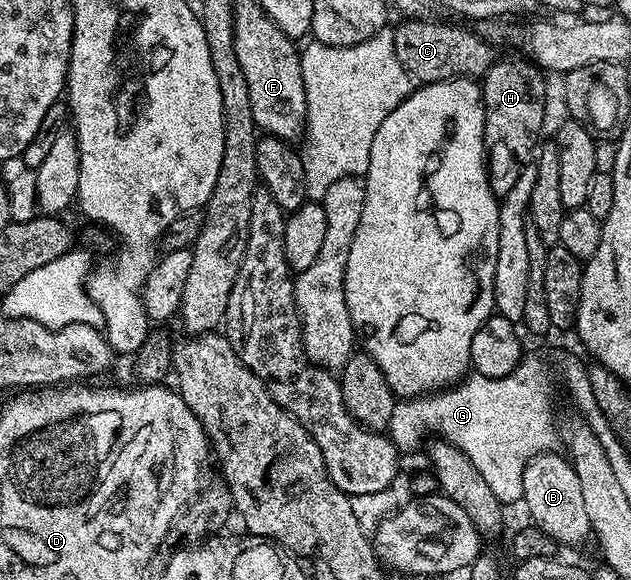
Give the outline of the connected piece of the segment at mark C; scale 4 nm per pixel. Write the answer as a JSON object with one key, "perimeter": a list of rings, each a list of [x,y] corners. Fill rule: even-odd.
{"perimeter":[[[405,19],[401,26],[393,29],[397,58],[409,72],[410,78],[421,83],[449,81],[453,77],[484,78],[485,72],[493,66],[495,60],[494,46],[490,42],[476,32],[468,33],[457,25],[421,20]]]}

